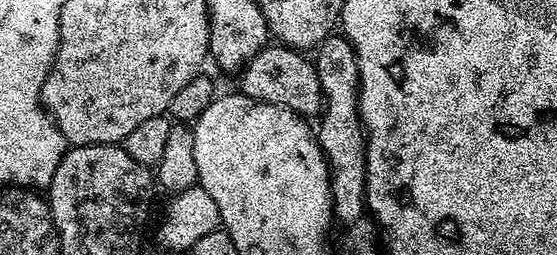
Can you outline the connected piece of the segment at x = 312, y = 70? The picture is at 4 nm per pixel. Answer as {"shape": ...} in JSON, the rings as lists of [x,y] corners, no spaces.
{"shape":[[[281,43],[265,45],[239,74],[239,92],[255,101],[292,109],[305,119],[312,119],[314,115],[316,117],[325,107],[324,89],[320,86],[315,64],[304,57],[307,56],[303,52]]]}

